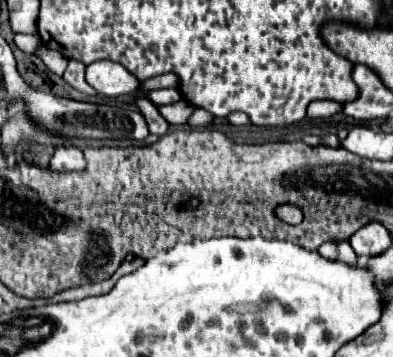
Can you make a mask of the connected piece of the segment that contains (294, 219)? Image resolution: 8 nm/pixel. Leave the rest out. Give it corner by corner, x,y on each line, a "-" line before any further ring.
283,203
283,205
277,205
275,207
275,215
289,223
289,225
299,225
303,221
303,211
297,209
297,205
291,205
291,203

